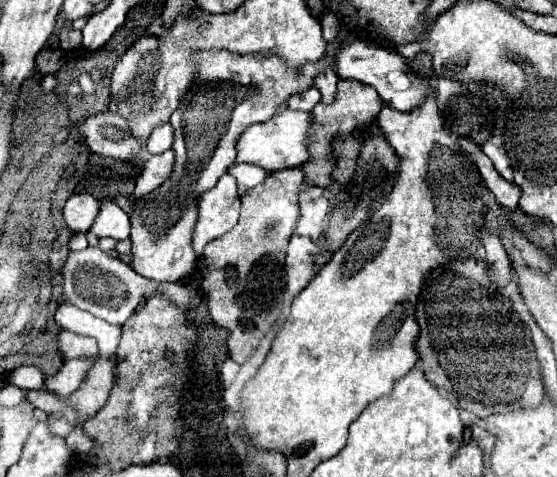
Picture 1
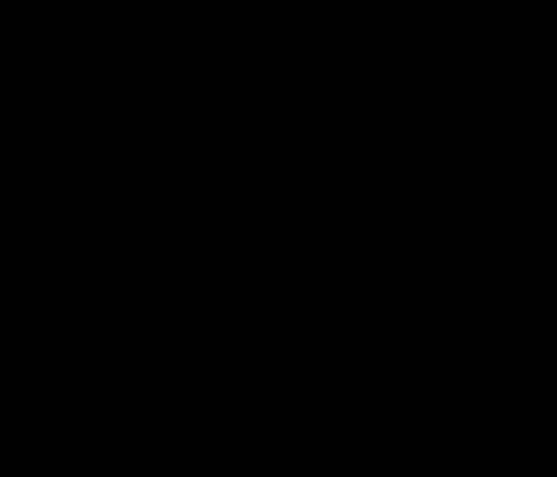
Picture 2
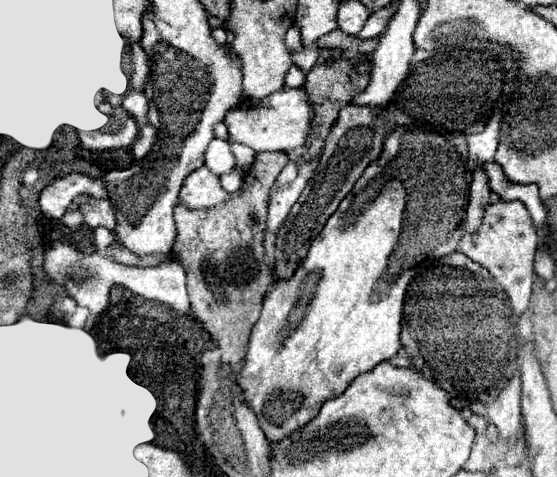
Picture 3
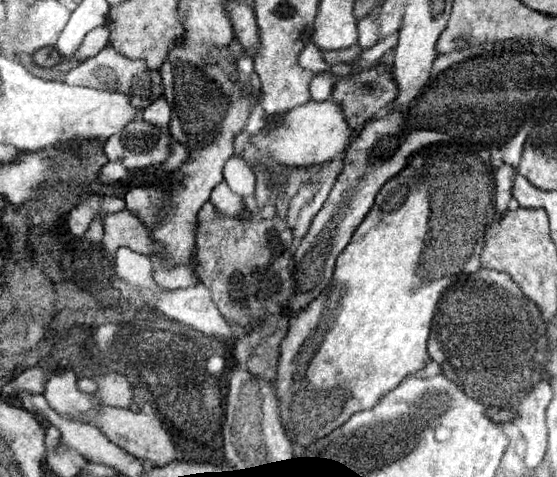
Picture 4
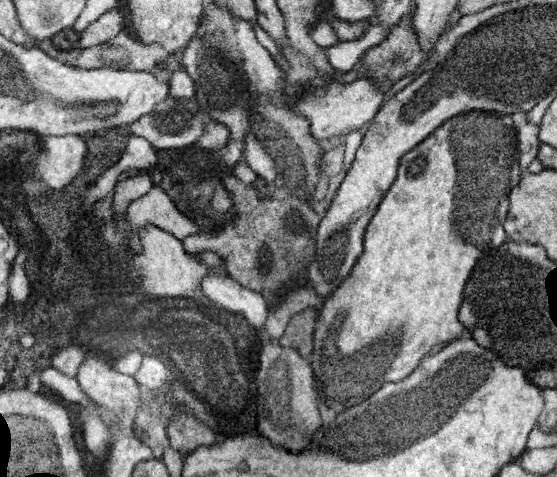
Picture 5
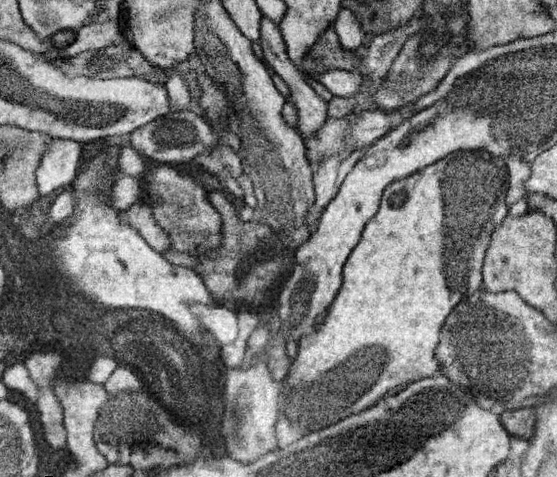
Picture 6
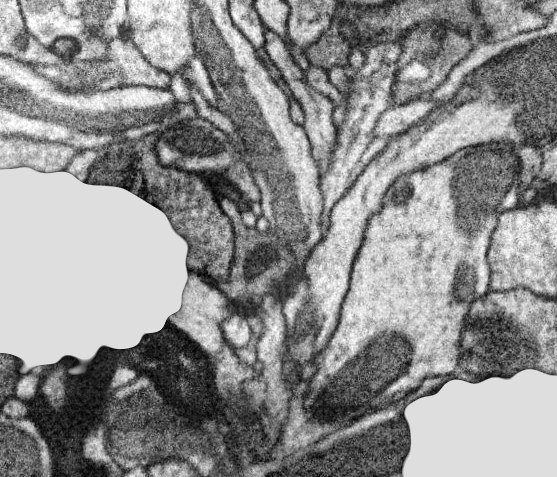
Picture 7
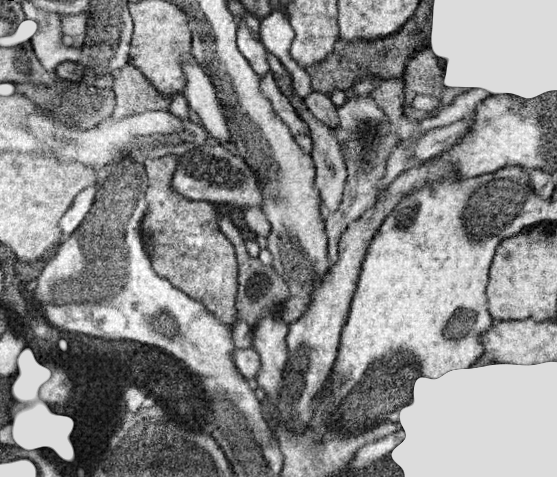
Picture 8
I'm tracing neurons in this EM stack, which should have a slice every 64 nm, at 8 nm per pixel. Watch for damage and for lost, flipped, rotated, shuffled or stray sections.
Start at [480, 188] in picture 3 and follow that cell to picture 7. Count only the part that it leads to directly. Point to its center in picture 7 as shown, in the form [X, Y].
[531, 155]

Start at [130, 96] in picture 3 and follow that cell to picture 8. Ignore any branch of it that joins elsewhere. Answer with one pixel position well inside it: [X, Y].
[178, 106]

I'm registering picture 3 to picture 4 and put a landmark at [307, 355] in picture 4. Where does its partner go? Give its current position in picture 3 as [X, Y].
[283, 341]

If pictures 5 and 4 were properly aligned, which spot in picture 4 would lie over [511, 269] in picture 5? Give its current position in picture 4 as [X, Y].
[486, 302]

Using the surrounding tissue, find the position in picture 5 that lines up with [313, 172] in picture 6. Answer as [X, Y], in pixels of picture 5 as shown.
[329, 145]

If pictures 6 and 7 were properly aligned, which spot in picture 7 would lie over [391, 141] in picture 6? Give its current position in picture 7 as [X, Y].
[394, 140]

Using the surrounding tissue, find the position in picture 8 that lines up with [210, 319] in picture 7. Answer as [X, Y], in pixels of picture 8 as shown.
[210, 346]

